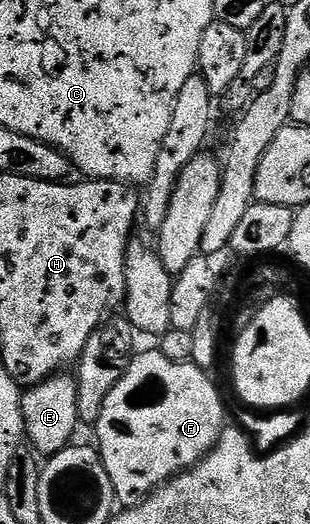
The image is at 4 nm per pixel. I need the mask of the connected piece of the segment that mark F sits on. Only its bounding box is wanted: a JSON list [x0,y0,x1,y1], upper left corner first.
[95,350,227,506]

